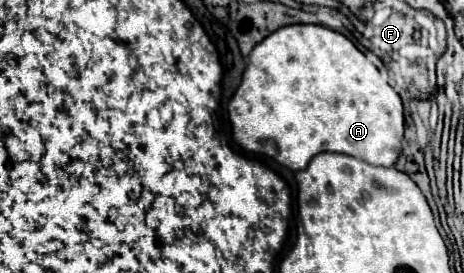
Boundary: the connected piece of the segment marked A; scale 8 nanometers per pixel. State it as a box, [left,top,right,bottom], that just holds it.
[227,25,405,171]

